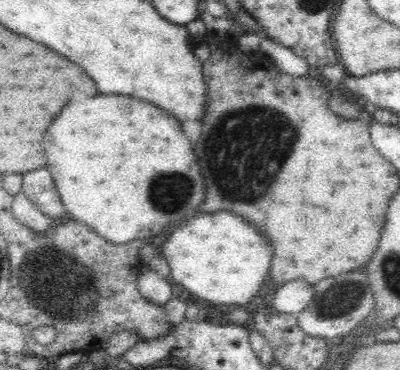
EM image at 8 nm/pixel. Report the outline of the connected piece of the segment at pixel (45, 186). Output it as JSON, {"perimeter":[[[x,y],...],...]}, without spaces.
{"perimeter":[[[38,168],[23,174],[21,191],[44,214],[52,217],[54,221],[61,221],[67,217],[60,195],[56,190],[50,174],[46,168]]]}

